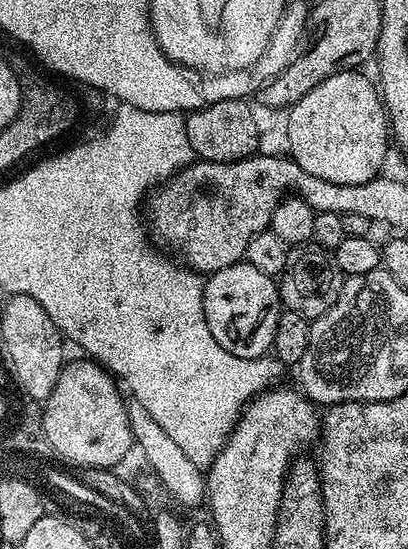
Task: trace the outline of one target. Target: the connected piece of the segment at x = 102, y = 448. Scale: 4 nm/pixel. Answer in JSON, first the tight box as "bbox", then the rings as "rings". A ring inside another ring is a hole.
{"bbox":[46,359,134,469],"rings":[[[93,359],[81,360],[71,365],[70,362],[63,364],[60,379],[56,379],[56,387],[52,387],[52,395],[46,397],[46,407],[58,407],[58,431],[64,431],[64,441],[53,441],[49,448],[59,453],[70,465],[83,465],[86,469],[110,469],[120,464],[126,452],[134,447],[134,436],[126,414],[128,405],[125,400],[122,402],[123,390],[109,369],[103,369]]]}

